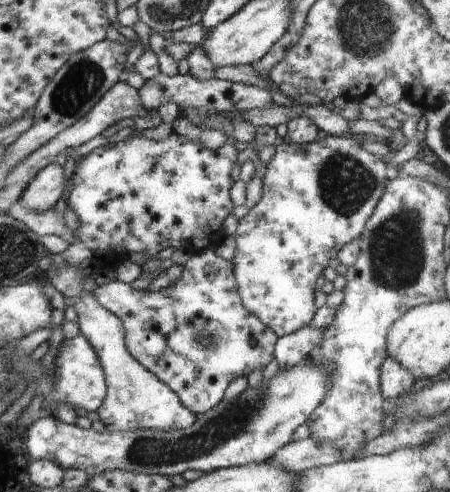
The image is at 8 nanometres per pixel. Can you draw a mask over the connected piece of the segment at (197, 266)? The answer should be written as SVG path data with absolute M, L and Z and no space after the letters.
M212 247L190 255L180 277L161 290L136 290L130 283L113 280L96 286L92 294L100 306L120 318L126 350L132 358L171 388L180 402L197 416L206 414L224 398L224 392L232 380L248 378L252 372L264 370L274 358L278 337L244 308L238 294L232 261L218 256Z

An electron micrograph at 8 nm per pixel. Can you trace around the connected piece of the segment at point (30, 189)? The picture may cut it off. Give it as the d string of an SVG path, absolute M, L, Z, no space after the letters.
M58 162L46 165L24 188L19 203L34 212L46 212L56 206L64 192L64 170Z

